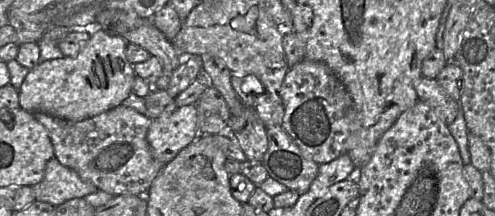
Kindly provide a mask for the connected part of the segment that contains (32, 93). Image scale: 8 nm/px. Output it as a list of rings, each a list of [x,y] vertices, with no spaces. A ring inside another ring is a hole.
[[[101,28],[92,29],[90,39],[75,57],[41,61],[29,70],[18,90],[20,108],[68,121],[82,121],[115,108],[132,92],[135,73],[127,60],[128,42]]]

